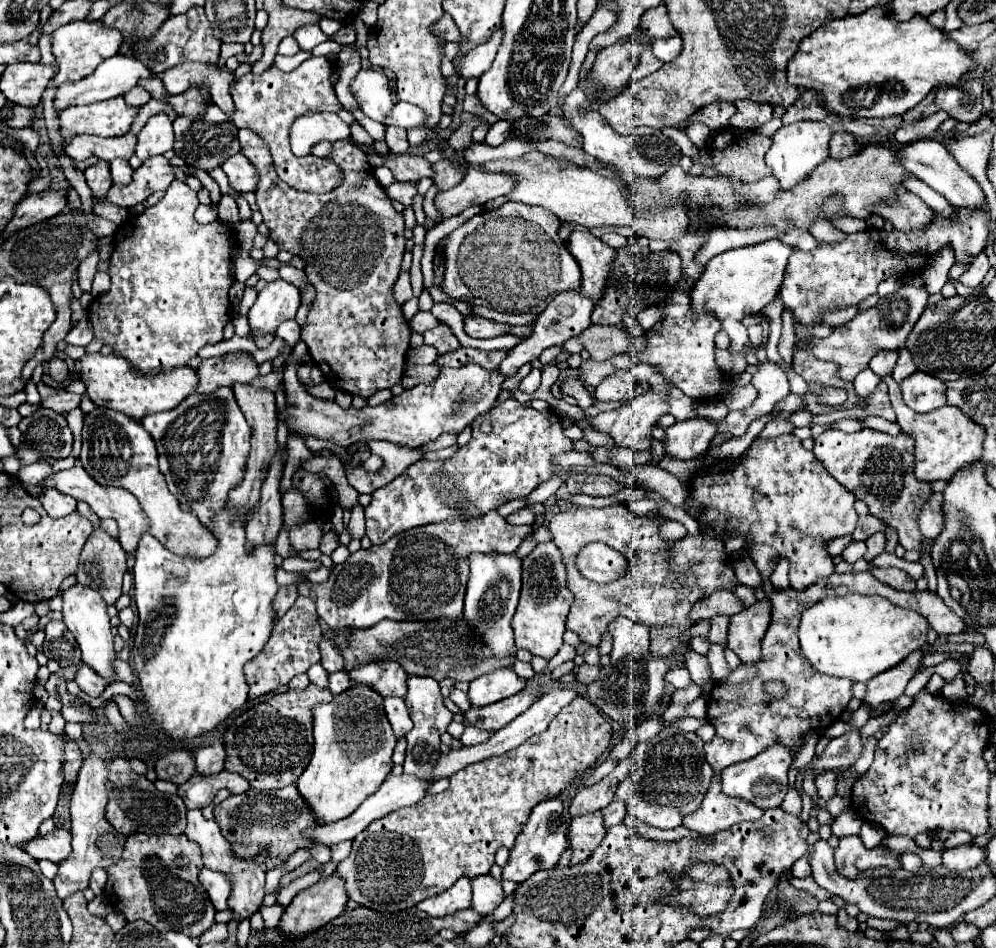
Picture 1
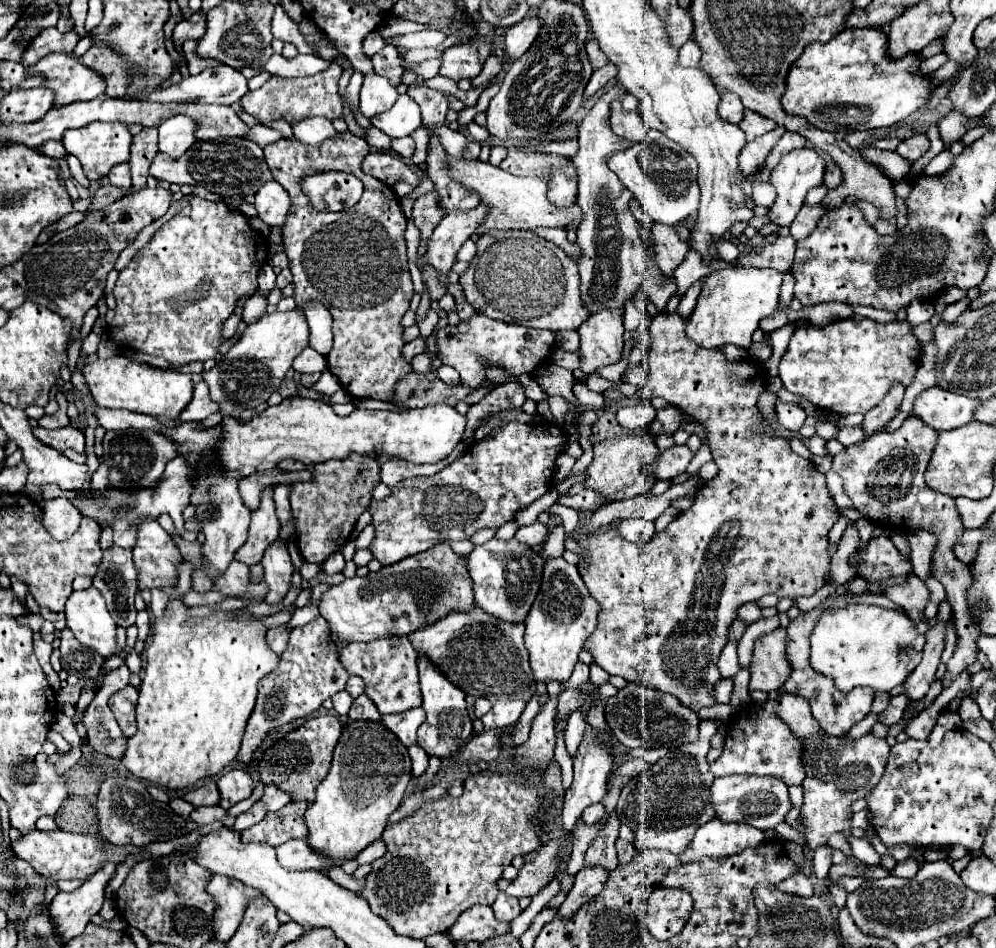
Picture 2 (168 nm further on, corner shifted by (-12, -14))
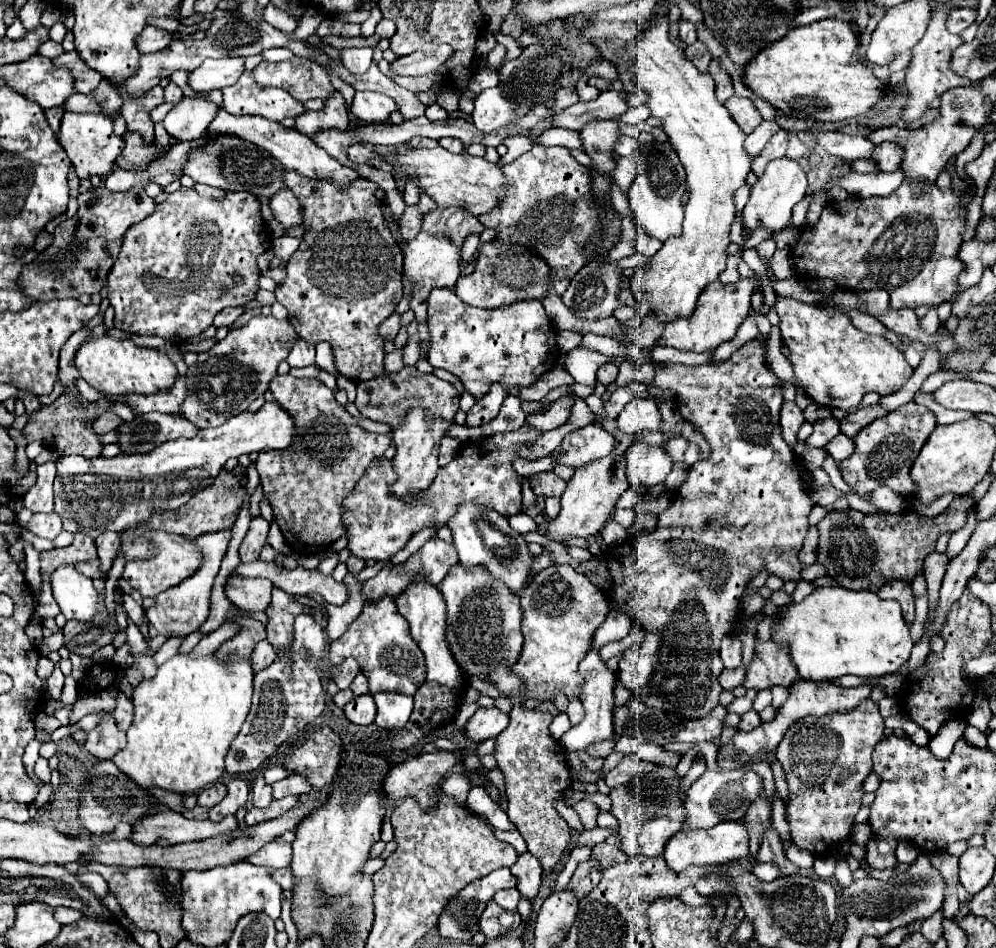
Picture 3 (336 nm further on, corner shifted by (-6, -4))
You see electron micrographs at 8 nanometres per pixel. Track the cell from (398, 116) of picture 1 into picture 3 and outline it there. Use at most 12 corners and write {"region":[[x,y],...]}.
{"region":[[377,91],[355,93],[349,111],[365,123],[385,123],[397,103]]}

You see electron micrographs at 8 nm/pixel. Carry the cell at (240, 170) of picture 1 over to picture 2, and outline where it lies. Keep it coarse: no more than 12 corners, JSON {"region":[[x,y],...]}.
{"region":[[277,181],[255,193],[255,209],[267,225],[281,227],[289,195]]}

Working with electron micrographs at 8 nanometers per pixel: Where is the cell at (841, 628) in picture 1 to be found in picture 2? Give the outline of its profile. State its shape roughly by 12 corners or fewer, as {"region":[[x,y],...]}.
{"region":[[875,605],[827,611],[811,667],[841,691],[889,693],[925,635]]}

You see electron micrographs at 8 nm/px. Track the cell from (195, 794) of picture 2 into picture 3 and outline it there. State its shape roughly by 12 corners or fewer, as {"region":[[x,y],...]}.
{"region":[[223,781],[197,795],[201,807],[211,809],[227,795]]}

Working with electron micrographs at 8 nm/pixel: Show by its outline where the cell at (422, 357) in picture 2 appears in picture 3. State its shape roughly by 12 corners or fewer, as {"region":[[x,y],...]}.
{"region":[[416,319],[407,326],[408,343],[403,363],[419,361],[420,341]]}

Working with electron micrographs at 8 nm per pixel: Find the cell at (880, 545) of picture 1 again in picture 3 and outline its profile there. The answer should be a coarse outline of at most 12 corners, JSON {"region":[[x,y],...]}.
{"region":[[975,507],[829,511],[817,561],[841,587],[911,583]]}

